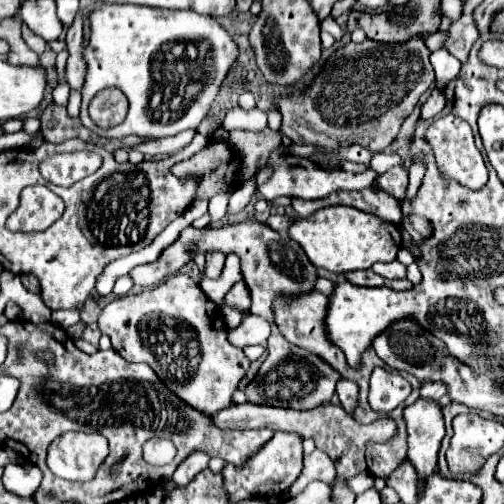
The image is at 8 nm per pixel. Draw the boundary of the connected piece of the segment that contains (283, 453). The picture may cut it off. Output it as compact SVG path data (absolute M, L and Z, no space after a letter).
M274 432L270 442L266 442L256 454L252 454L242 466L224 466L224 488L230 492L230 502L246 498L270 498L284 496L288 488L298 480L302 470L302 438L292 432Z

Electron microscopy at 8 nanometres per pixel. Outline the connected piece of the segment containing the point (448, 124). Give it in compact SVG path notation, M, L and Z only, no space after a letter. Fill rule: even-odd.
M454 114L442 116L436 122L432 122L432 126L428 128L426 140L432 144L436 162L444 176L456 178L462 186L466 186L470 190L480 190L486 184L486 164L484 164L480 150L474 144L474 134L472 134L472 128L468 126L468 122L464 122L462 118L456 118Z

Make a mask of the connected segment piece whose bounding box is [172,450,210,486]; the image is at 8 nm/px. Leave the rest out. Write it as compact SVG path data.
M196 452L196 454L190 454L178 468L176 468L172 480L177 486L186 486L200 470L208 468L208 454L204 452Z

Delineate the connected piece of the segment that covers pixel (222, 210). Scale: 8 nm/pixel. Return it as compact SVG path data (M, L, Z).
M228 192L228 194L218 194L218 196L214 196L214 198L210 200L210 204L208 204L208 214L212 216L212 220L210 220L210 224L208 224L206 228L212 228L212 224L216 224L220 218L224 218L224 214L226 214L226 204L228 204L230 194L232 194L232 192Z

